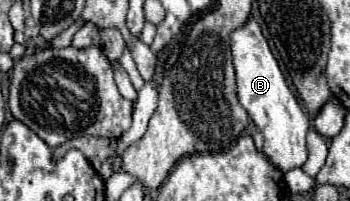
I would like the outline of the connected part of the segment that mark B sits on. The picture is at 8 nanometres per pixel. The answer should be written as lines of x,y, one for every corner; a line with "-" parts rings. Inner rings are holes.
248,19
248,23
242,29
236,29
232,35
232,57
234,57
234,69
236,69
236,85
238,85
238,101
248,111
254,125
264,135
264,149
262,153
268,157
268,161
278,167
280,171
290,171
296,167
302,167
308,159
306,151
306,131
310,127
310,121
302,107
298,105
296,97
288,89
288,83
278,67
278,61
274,59
268,41
264,39
260,25
254,19

